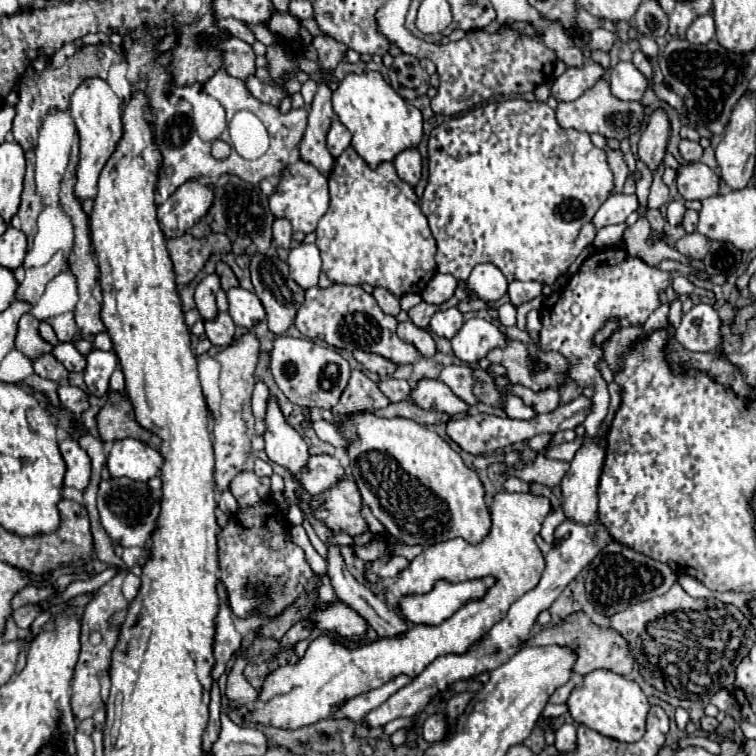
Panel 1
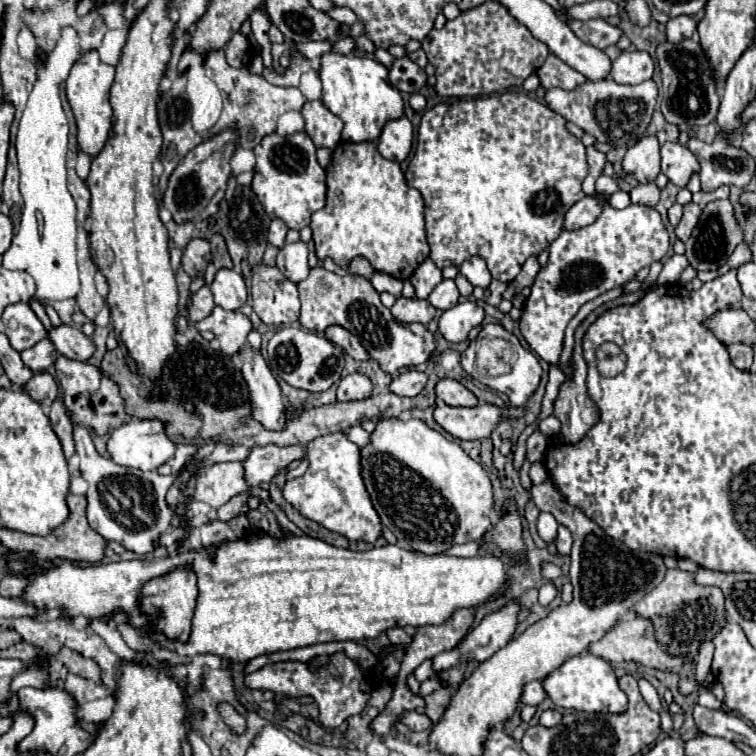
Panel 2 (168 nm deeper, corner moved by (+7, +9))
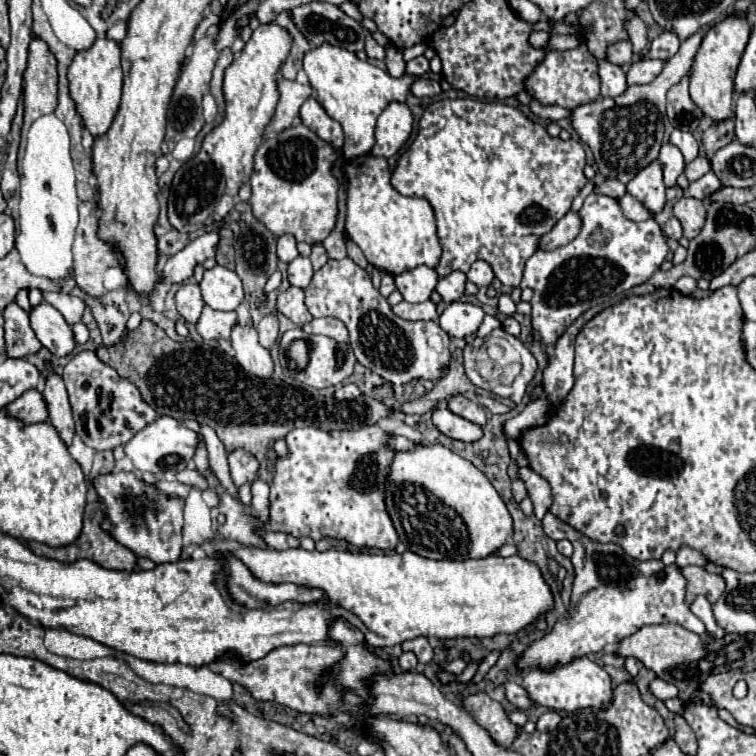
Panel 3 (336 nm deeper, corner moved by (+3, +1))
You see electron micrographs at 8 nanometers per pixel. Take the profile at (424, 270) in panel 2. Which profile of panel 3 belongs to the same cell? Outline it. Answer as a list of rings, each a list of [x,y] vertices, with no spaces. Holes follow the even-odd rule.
[[[416,267],[412,271],[404,271],[394,275],[396,289],[402,293],[404,301],[408,303],[422,303],[430,299],[430,293],[436,289],[438,273],[430,267]]]

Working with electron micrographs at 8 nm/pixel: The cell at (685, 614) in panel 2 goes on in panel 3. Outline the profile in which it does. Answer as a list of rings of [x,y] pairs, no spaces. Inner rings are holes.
[[[684,567],[682,575],[688,581],[688,591],[686,591],[686,601],[692,603],[698,595],[706,595],[708,593],[708,601],[716,603],[716,599],[722,595],[724,587],[724,579],[722,575],[716,573],[708,573],[704,567]]]

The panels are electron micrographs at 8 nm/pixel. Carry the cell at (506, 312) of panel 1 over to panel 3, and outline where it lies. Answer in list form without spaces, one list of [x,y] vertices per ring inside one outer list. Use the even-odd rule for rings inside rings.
[[[502,293],[502,295],[498,297],[498,309],[500,309],[502,313],[506,313],[506,315],[514,315],[514,313],[516,313],[516,303],[512,301],[512,297],[510,297],[508,293]]]

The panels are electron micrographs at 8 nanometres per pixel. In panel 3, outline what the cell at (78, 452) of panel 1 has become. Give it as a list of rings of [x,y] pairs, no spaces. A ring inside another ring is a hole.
[[[50,363],[46,365],[46,369],[48,369],[48,377],[46,377],[42,395],[44,395],[46,407],[48,407],[48,423],[54,425],[60,439],[66,445],[70,445],[72,437],[74,437],[74,421],[72,421],[70,403],[68,403],[68,393],[66,393],[62,377],[52,371]]]

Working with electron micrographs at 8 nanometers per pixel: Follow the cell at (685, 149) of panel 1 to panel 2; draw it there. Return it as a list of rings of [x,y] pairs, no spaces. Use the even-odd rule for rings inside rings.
[[[690,137],[688,149],[700,161],[702,191],[710,193],[722,185],[736,185],[744,189],[754,175],[754,159],[724,139],[716,139],[712,145]]]

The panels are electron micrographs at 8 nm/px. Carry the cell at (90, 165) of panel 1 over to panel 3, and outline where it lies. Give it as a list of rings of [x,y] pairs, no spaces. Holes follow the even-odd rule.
[[[98,35],[98,39],[86,51],[78,51],[68,69],[70,95],[76,103],[76,111],[82,117],[82,123],[88,127],[92,135],[102,135],[114,121],[118,111],[120,93],[122,93],[122,67],[120,67],[120,45],[106,35]]]

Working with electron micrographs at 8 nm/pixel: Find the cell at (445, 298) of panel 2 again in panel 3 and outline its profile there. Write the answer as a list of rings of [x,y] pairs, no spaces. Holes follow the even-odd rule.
[[[452,271],[450,275],[440,277],[436,291],[442,295],[446,303],[452,303],[464,295],[464,285],[466,285],[466,275],[462,271]]]

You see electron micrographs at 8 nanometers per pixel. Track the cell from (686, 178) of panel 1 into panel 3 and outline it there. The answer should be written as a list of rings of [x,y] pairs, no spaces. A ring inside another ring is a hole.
[[[666,143],[666,145],[662,145],[662,151],[658,155],[658,163],[662,165],[664,185],[666,187],[674,187],[676,185],[676,177],[686,169],[682,153],[674,145]]]

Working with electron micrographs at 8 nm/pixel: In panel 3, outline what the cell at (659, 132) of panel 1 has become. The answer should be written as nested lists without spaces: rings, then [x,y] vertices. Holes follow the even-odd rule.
[[[658,161],[650,163],[628,183],[628,193],[634,195],[650,211],[652,217],[658,215],[666,205],[664,191],[666,187],[662,183],[662,169]]]

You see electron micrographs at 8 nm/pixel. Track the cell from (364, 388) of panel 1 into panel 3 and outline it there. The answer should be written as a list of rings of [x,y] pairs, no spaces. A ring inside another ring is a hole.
[[[346,383],[346,385],[342,385],[342,387],[336,389],[334,397],[336,397],[338,401],[352,401],[352,399],[360,397],[360,389],[358,389],[354,383]]]

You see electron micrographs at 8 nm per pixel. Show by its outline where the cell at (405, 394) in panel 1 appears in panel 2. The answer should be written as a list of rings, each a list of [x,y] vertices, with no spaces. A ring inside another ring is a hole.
[[[408,369],[408,371],[402,371],[400,375],[396,375],[392,379],[392,383],[388,385],[388,389],[400,397],[416,397],[426,387],[426,381],[428,381],[426,373]]]

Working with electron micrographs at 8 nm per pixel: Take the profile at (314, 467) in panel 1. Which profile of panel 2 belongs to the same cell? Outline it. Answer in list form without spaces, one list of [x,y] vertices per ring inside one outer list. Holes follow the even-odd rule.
[[[304,445],[254,447],[250,457],[244,461],[246,481],[252,487],[258,487],[262,481],[270,481],[274,475],[278,475],[282,469],[286,469],[292,461],[302,461],[304,457],[306,457]]]

